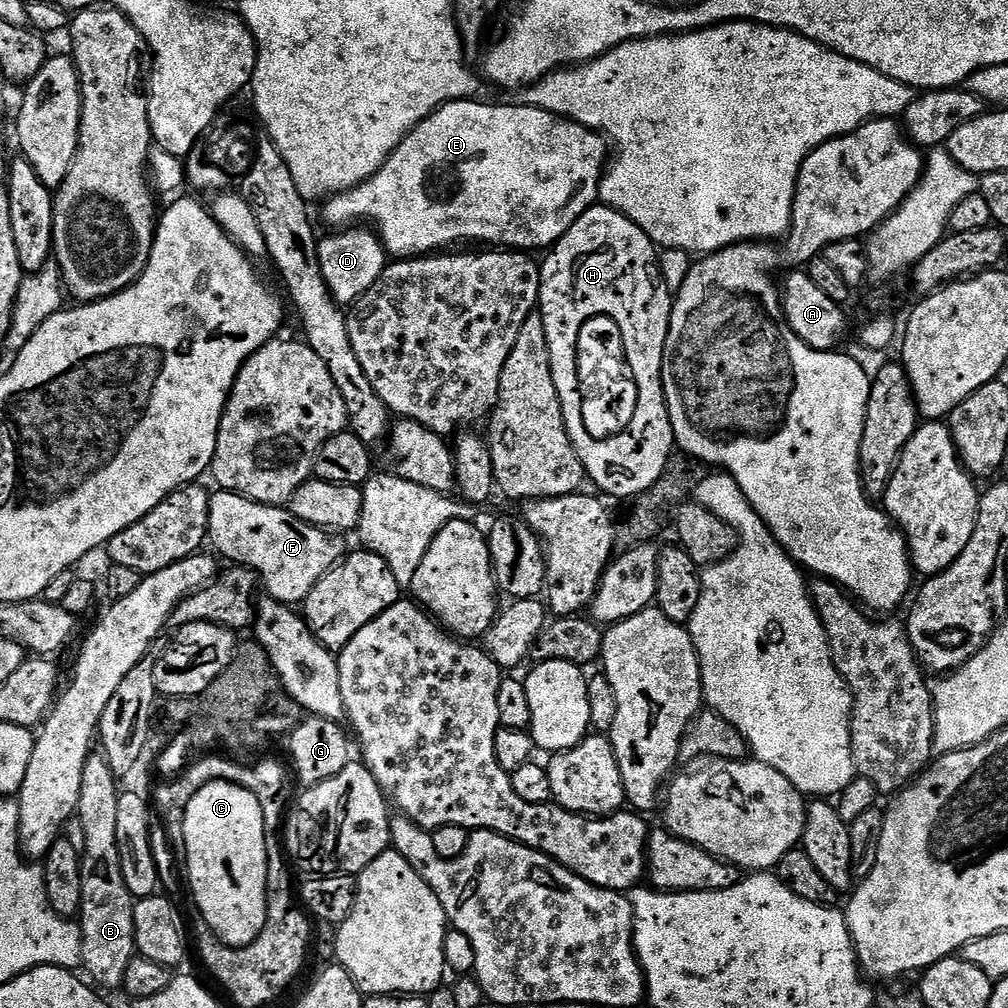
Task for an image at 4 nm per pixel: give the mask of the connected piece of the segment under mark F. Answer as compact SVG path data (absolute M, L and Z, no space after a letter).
M237 492L211 493L208 540L233 565L250 568L262 581L271 599L289 606L303 605L316 583L335 568L346 549L339 535L315 528L297 518L287 507L259 504Z

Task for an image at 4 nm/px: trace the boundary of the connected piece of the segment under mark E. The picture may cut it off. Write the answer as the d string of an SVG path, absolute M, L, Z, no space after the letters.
M476 98L450 100L441 108L437 108L393 150L387 162L369 180L348 192L337 192L335 196L329 196L323 205L323 208L325 207L324 220L329 224L329 229L343 230L353 227L357 222L367 222L378 233L380 240L384 243L385 252L392 258L420 258L425 254L447 249L444 248L447 244L460 244L463 240L481 240L484 243L481 245L499 246L504 250L533 250L532 248L548 250L553 244L558 243L566 234L566 230L574 226L576 219L587 208L597 203L600 195L600 182L604 179L606 171L606 157L610 152L605 137L593 128L587 128L578 122L569 120L567 116L559 116L538 107L518 106L515 108L501 102L479 104L478 101L479 99Z

